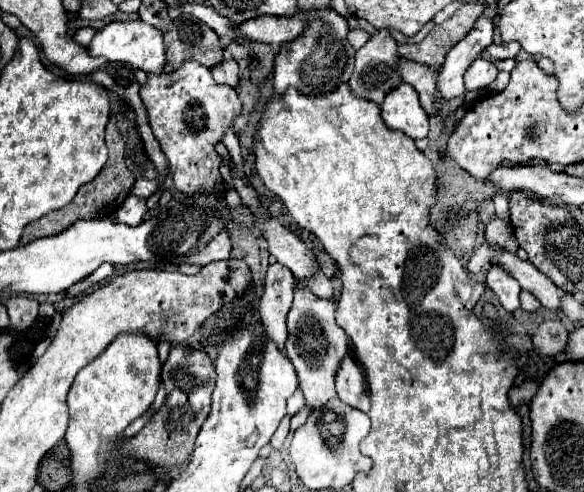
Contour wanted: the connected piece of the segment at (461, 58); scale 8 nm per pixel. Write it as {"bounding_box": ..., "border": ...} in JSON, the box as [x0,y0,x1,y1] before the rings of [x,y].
{"bounding_box":[438,16,494,100],"border":[[[482,16],[482,20],[478,20],[478,24],[474,26],[474,32],[470,32],[470,36],[460,40],[460,44],[456,44],[446,54],[446,60],[440,66],[440,76],[438,76],[438,92],[444,100],[460,98],[466,94],[464,72],[482,54],[482,50],[492,44],[492,34],[494,34],[494,22]]]}

